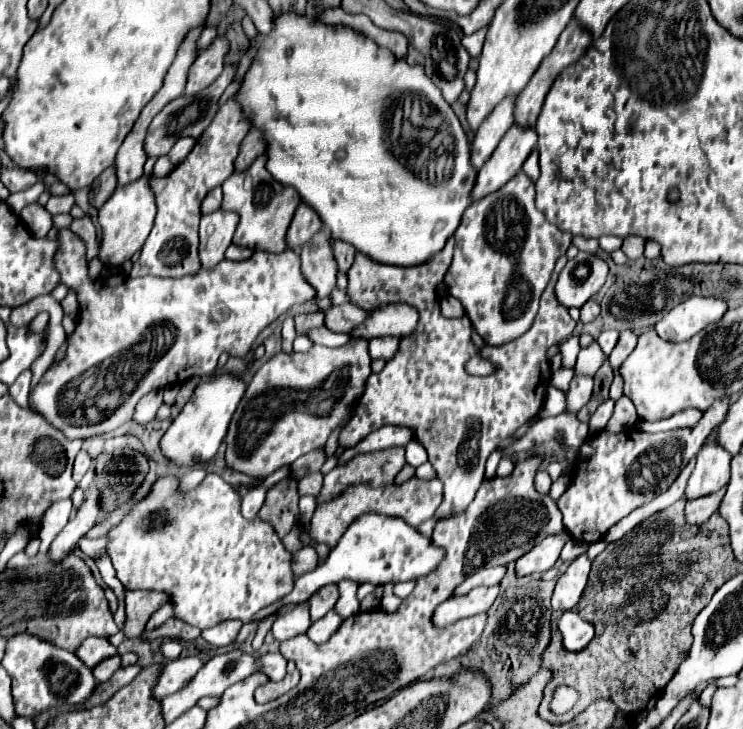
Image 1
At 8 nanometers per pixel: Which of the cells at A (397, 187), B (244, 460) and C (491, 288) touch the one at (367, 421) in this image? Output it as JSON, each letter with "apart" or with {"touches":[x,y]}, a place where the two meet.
{"A":{"touches":[403,266]},"B":{"touches":[357,403]},"C":{"touches":[526,331]}}

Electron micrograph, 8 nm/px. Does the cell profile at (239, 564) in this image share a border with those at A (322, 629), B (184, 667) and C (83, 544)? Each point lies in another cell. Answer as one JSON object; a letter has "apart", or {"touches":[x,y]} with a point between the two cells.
{"A":"apart","B":"apart","C":{"touches":[106,543]}}

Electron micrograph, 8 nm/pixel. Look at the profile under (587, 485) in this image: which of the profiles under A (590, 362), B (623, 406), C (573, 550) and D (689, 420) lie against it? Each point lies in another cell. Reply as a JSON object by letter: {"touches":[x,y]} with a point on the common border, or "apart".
{"A":"apart","B":{"touches":[620,431]},"C":{"touches":[579,540]},"D":{"touches":[672,429]}}

